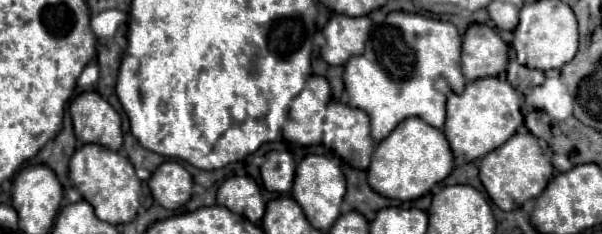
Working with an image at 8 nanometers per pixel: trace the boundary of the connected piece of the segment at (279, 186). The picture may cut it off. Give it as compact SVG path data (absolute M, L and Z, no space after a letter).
M273 150L261 164L261 180L269 192L289 192L295 174L295 160L288 151Z

